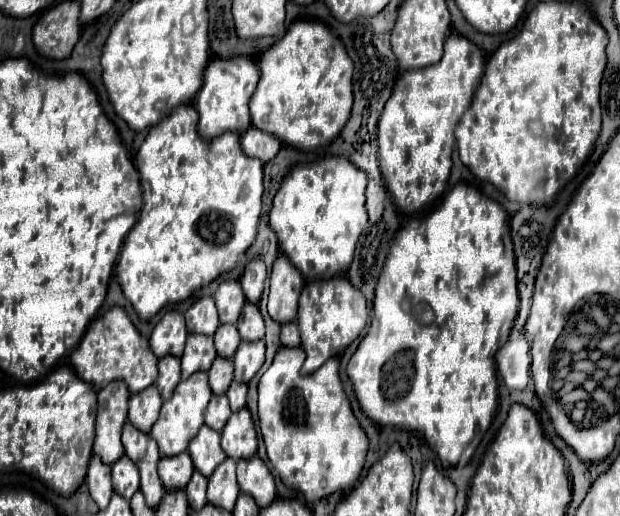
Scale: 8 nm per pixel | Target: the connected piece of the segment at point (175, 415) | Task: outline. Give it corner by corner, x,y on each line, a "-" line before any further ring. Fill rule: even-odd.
197,372
189,380
183,380
183,382
177,384
177,388
173,392
173,398
163,402
161,416
159,416
159,420
155,422
155,426
149,434
149,436
155,438
161,456
177,456
177,454
187,450
191,438
203,426
203,416
205,416
205,410
207,410
207,404
209,404
211,396
213,396
213,392
209,388
205,372

